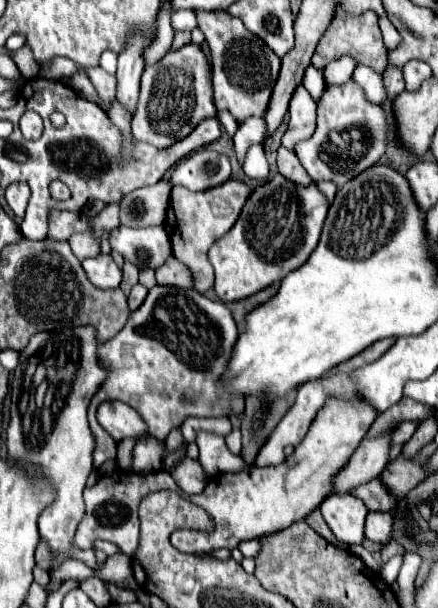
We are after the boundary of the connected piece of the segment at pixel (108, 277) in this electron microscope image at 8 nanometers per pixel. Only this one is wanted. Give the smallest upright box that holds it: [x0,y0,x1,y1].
[83,253,121,289]

